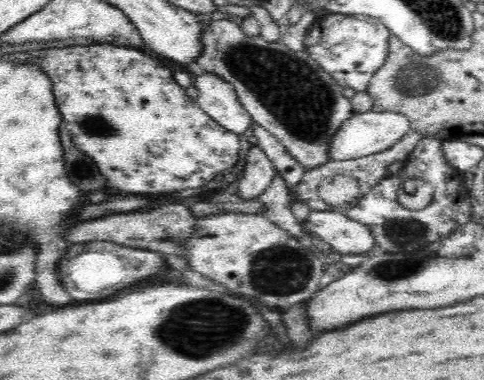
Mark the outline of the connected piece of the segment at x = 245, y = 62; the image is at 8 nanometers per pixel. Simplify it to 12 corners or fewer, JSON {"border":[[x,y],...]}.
{"border":[[237,19],[202,21],[185,70],[234,88],[308,169],[355,111],[343,88]]}

